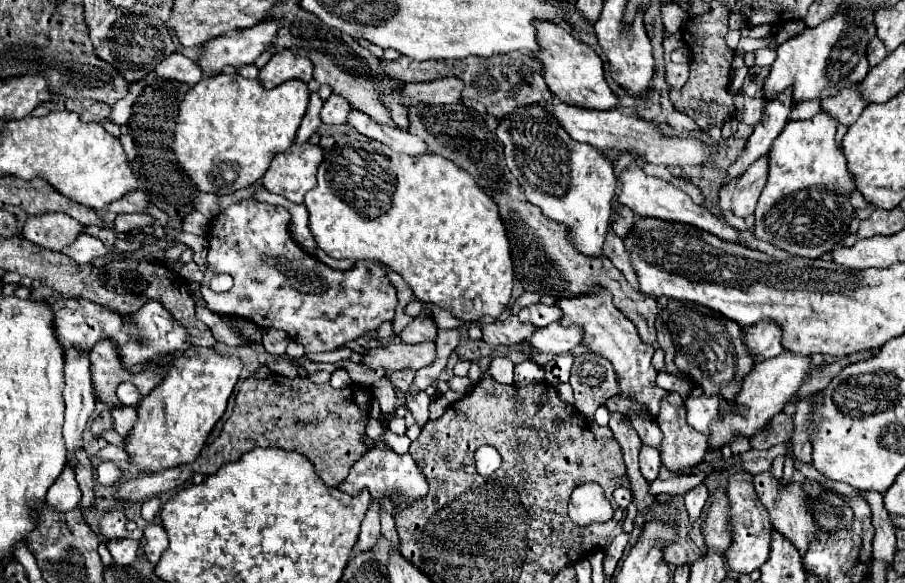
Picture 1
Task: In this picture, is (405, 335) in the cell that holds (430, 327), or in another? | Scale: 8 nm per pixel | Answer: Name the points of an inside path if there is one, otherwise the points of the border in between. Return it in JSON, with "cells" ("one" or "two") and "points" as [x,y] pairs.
{"cells":"one","points":[[415,332]]}

